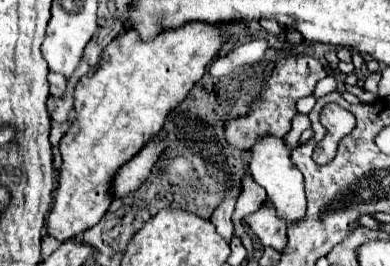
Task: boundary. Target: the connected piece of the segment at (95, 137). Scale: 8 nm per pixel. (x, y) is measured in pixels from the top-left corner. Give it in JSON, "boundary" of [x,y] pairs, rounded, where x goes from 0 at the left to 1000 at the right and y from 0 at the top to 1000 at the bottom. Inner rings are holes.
{"boundary":[[[492,86],[492,94],[472,94],[467,109],[421,117],[379,162],[359,154],[349,117],[323,117],[318,132],[297,139],[272,177],[267,214],[251,237],[251,252],[236,274],[226,274],[221,289],[210,289],[190,342],[195,447],[185,455],[174,500],[159,515],[159,530],[149,545],[164,613],[154,635],[154,711],[144,726],[133,793],[123,808],[123,876],[128,883],[138,883],[149,906],[174,906],[179,891],[241,853],[262,823],[262,808],[277,793],[292,741],[318,741],[318,733],[349,718],[374,680],[390,620],[400,613],[405,583],[421,560],[421,538],[385,530],[385,523],[415,485],[421,440],[431,432],[431,417],[441,402],[451,402],[477,365],[477,350],[513,305],[513,289],[528,267],[528,244],[549,222],[549,207],[559,199],[559,184],[579,154],[579,139],[585,132],[569,124],[549,94]]]}

